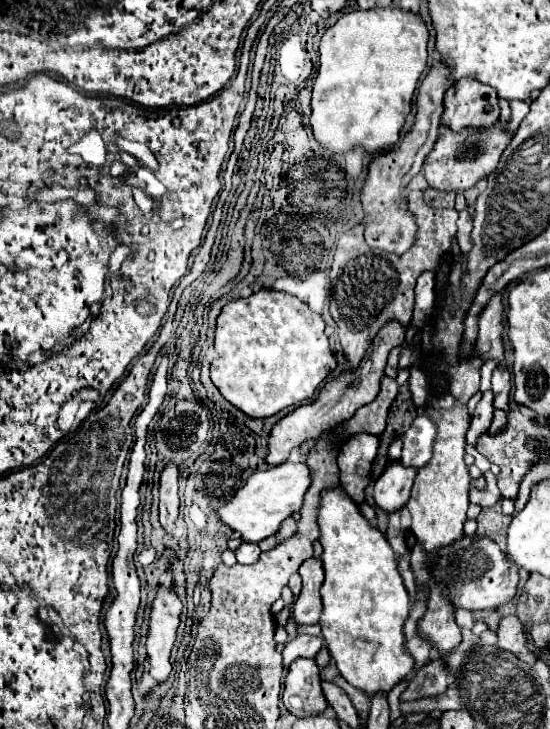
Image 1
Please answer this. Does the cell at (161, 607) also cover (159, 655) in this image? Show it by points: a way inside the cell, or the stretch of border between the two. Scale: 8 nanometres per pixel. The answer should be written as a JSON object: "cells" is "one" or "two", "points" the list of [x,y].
{"cells":"one","points":[[158,631]]}

